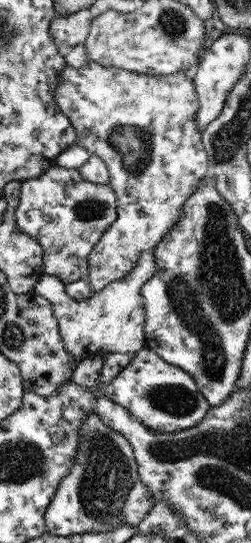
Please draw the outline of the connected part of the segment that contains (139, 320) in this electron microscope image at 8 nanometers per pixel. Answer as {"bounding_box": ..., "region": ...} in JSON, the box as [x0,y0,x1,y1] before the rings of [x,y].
{"bounding_box":[33,250,158,368],"region":[[[146,250],[136,258],[136,268],[130,270],[121,279],[112,281],[96,294],[86,300],[76,302],[68,298],[65,283],[58,277],[43,273],[36,281],[33,292],[48,300],[55,317],[58,319],[59,333],[62,335],[64,347],[72,354],[70,368],[83,359],[98,356],[100,350],[110,353],[133,354],[143,347],[143,326],[145,308],[143,307],[140,288],[146,279],[158,272],[151,250]]]}

